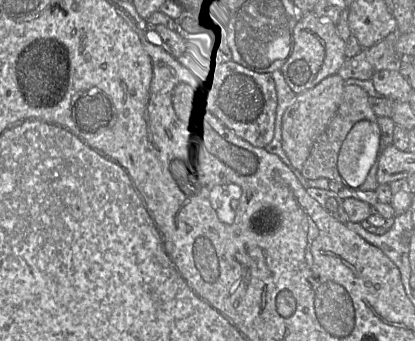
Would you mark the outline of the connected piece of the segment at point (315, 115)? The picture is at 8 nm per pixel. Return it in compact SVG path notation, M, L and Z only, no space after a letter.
M339 74L323 79L315 87L297 94L282 118L282 147L295 169L301 170L316 139L323 133L334 117L346 86Z

